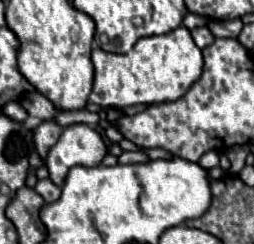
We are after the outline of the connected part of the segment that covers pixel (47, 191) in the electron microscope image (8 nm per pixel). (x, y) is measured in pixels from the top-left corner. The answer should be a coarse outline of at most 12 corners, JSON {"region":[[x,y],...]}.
{"region":[[38,180],[34,190],[46,204],[58,200],[60,188],[52,180]]}

